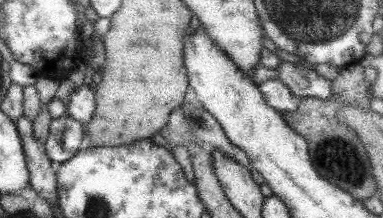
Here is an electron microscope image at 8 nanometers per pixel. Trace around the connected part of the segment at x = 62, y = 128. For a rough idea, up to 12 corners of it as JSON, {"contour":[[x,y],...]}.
{"contour":[[68,114],[51,121],[44,148],[60,166],[86,145]]}

